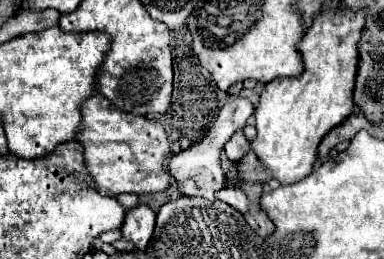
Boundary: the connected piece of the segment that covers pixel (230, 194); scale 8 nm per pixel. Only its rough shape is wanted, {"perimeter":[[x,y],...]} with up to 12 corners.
{"perimeter":[[224,187],[216,199],[240,213],[248,211],[248,197],[242,189]]}

